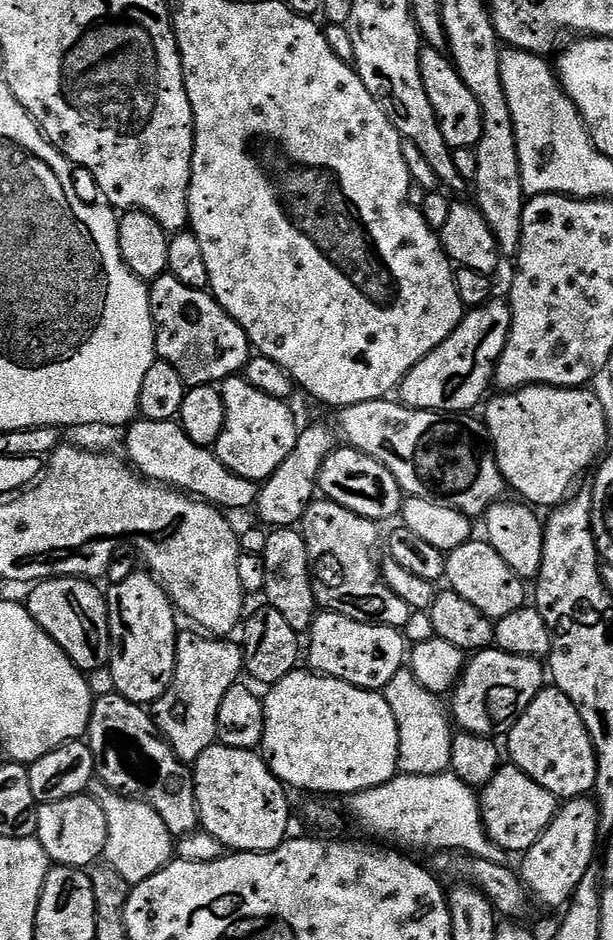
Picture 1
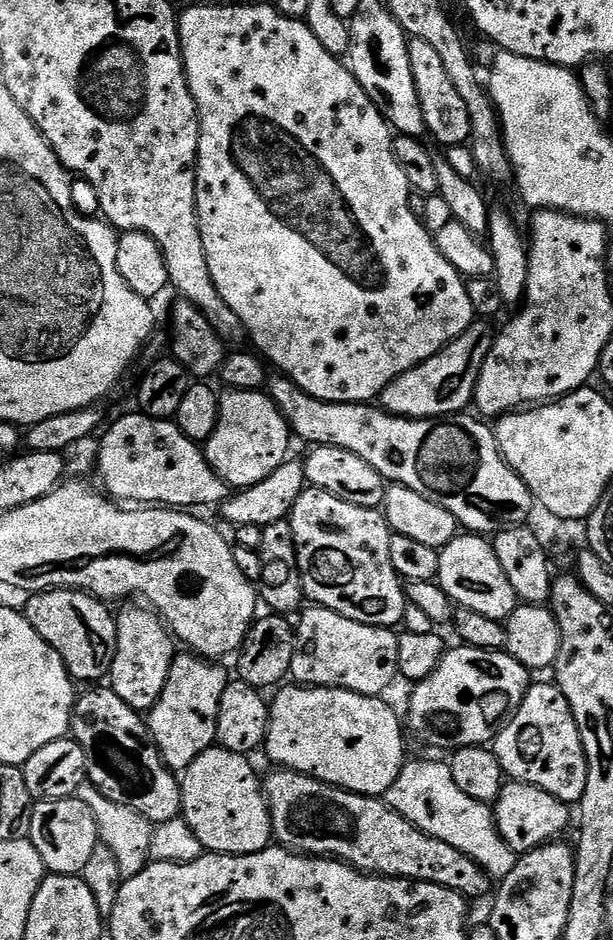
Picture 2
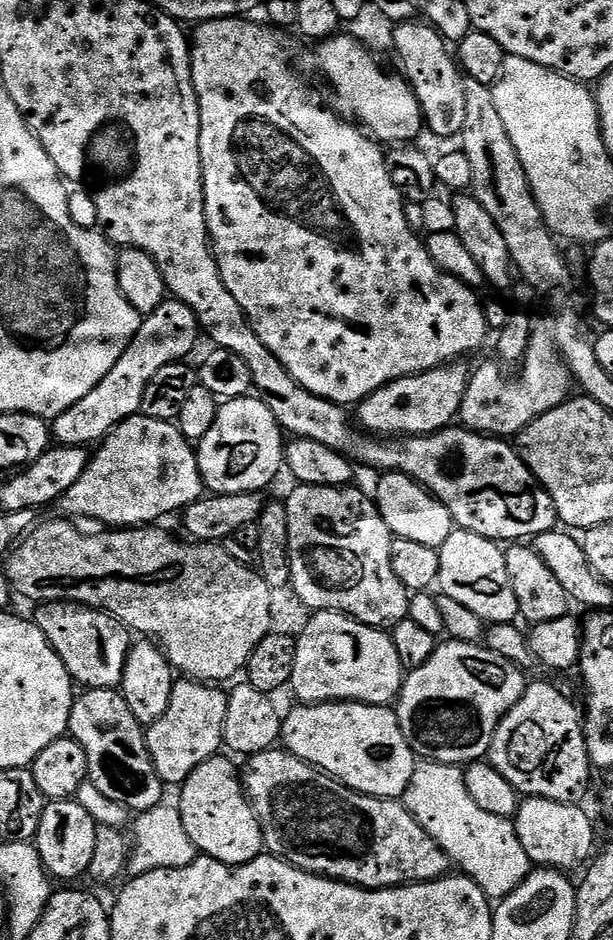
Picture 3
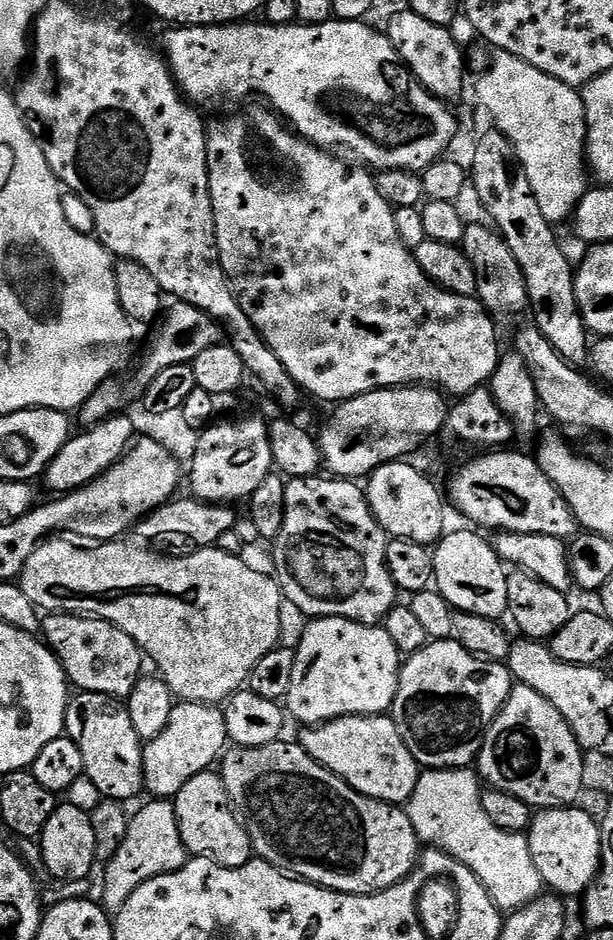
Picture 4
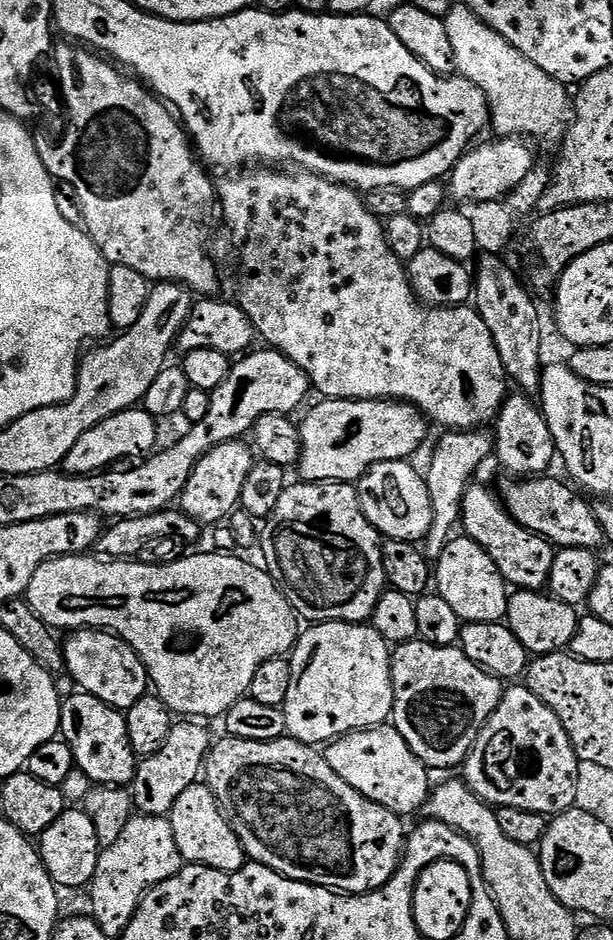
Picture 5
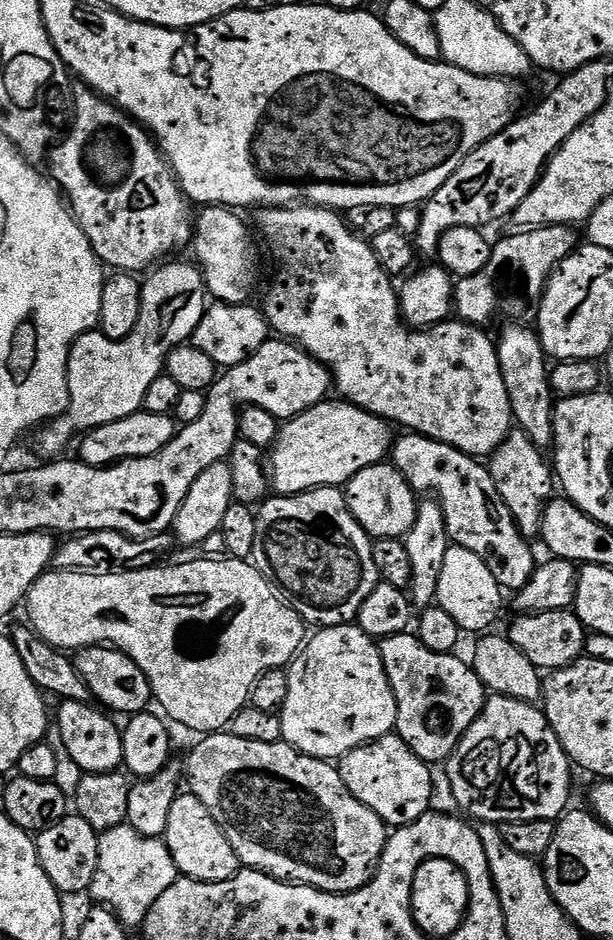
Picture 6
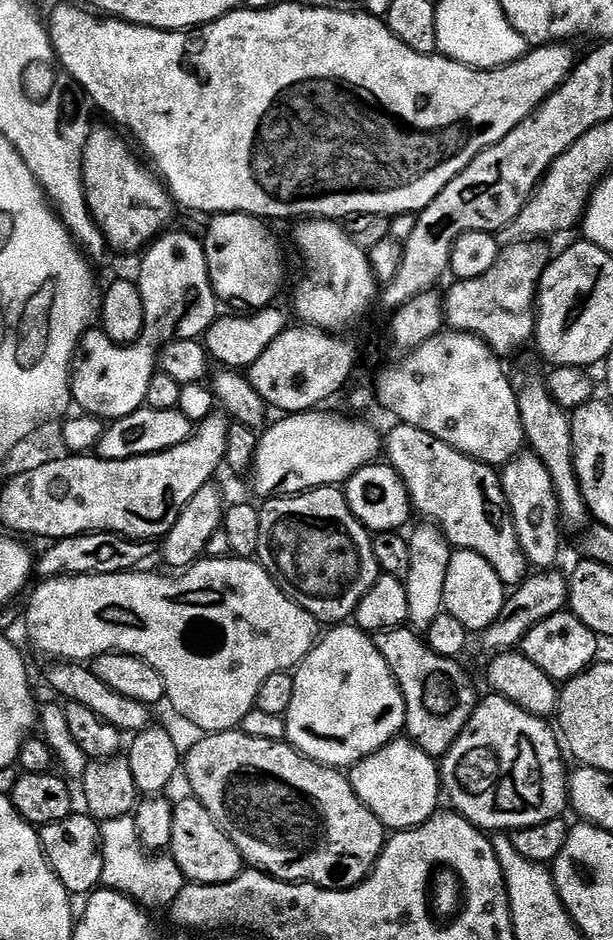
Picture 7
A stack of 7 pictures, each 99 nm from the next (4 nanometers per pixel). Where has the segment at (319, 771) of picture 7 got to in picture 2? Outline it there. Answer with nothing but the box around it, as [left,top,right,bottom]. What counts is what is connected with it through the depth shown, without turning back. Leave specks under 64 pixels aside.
[263,770,494,902]

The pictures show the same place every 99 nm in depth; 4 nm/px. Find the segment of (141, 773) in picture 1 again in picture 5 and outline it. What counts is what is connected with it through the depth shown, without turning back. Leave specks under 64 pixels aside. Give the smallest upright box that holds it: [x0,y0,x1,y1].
[60,690,138,786]

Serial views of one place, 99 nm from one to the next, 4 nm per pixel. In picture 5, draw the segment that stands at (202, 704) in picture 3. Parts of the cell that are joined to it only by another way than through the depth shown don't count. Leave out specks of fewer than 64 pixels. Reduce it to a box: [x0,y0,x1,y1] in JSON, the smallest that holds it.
[130,722,212,816]

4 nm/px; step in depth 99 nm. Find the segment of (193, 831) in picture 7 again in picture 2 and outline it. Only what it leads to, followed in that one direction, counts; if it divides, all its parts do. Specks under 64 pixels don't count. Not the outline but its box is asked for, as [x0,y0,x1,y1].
[180,746,273,856]

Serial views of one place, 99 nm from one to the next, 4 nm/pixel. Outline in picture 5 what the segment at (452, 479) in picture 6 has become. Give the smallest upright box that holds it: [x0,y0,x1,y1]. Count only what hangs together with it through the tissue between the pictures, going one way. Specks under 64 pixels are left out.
[460,482,557,592]

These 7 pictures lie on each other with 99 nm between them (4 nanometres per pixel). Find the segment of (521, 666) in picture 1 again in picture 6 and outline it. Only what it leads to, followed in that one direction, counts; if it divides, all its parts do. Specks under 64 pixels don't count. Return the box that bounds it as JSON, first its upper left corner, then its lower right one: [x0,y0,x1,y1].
[379,632,486,766]

